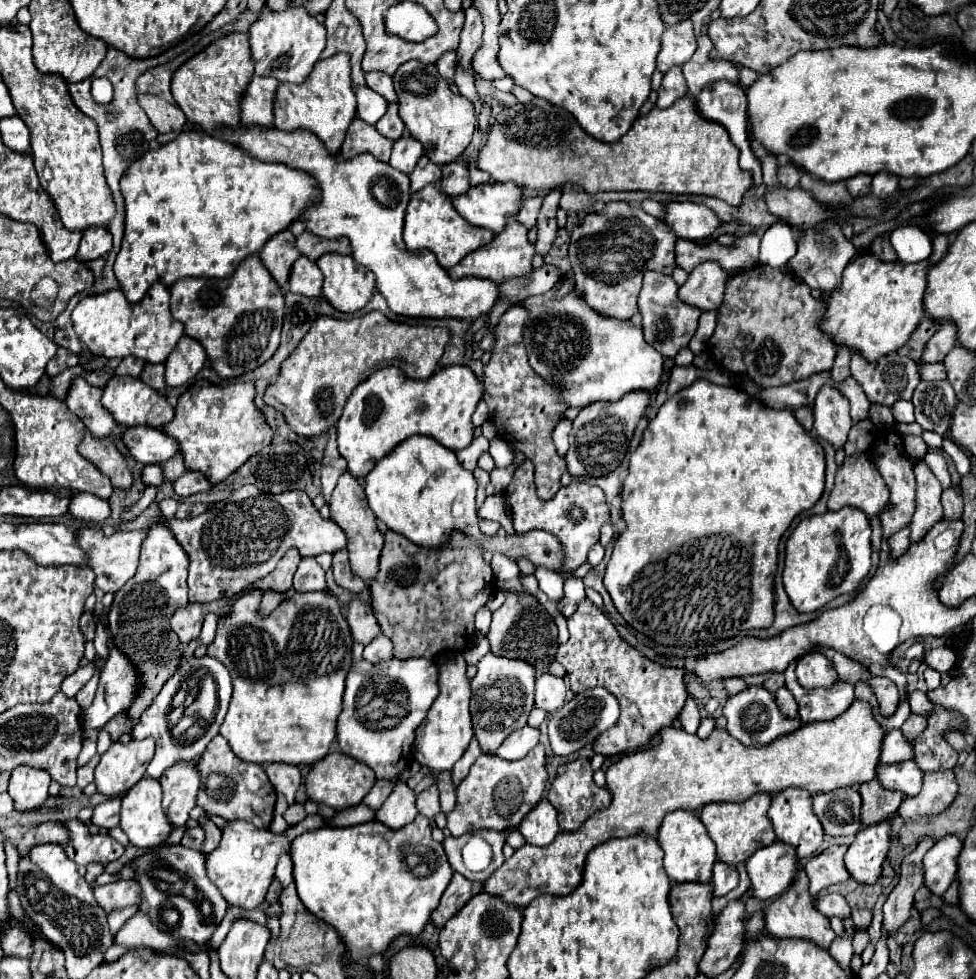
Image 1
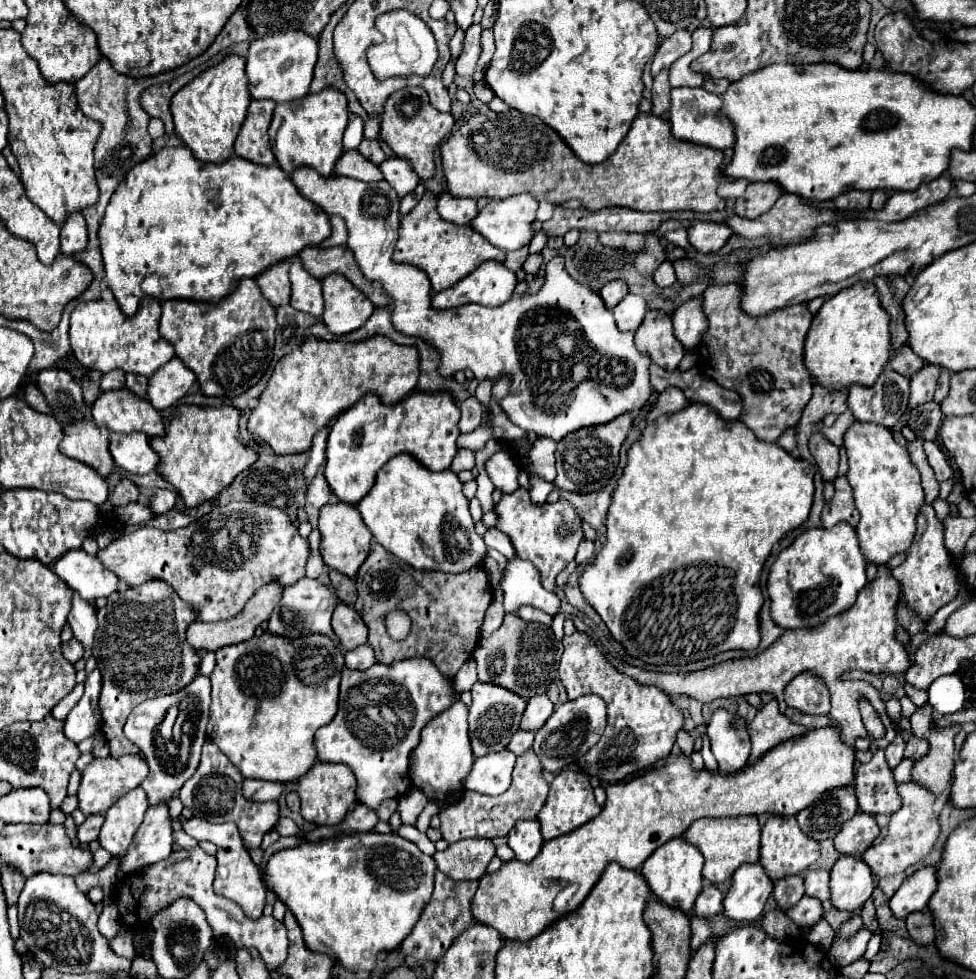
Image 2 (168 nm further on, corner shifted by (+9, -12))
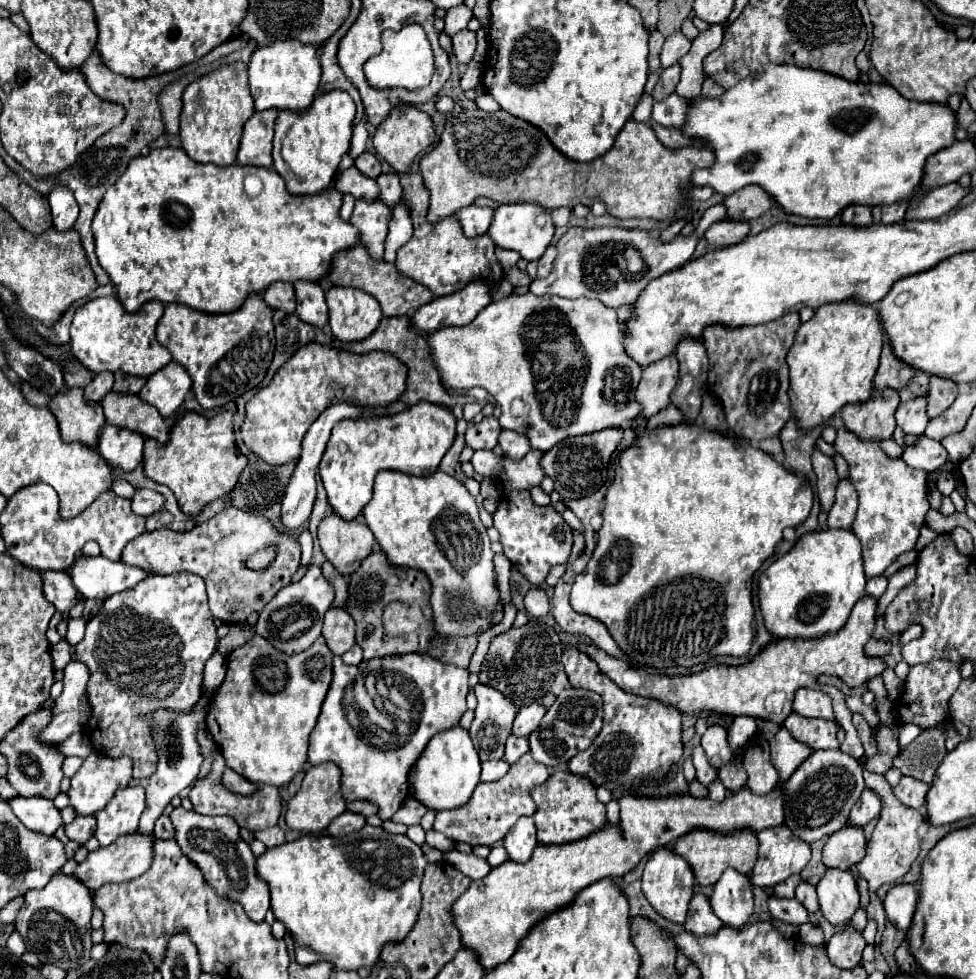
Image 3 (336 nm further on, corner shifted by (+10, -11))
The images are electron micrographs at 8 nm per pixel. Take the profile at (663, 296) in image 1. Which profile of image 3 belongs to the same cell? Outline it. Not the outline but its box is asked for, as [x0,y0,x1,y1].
[636,356,678,418]

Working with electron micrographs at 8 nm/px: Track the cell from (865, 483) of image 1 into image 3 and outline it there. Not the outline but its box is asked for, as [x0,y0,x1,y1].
[828,480,858,530]

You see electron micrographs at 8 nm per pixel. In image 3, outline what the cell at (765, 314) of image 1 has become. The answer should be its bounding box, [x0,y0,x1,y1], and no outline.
[704,312,798,442]

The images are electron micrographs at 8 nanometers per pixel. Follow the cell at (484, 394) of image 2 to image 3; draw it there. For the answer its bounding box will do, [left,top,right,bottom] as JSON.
[466,416,500,450]

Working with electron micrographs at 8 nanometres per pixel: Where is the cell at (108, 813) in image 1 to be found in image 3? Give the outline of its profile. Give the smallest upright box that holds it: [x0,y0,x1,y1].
[64,816,96,844]

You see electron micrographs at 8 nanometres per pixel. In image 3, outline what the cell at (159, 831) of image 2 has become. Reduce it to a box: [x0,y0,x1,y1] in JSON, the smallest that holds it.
[72,832,154,890]

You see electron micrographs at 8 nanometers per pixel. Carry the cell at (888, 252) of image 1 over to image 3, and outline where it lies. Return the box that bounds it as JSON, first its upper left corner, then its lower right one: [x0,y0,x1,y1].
[874,334,914,392]

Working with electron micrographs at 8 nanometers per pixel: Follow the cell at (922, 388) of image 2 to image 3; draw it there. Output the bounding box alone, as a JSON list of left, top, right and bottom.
[896,398,928,436]

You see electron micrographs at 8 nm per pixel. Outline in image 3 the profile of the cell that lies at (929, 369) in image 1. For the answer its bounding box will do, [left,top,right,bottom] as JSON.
[928,378,958,418]

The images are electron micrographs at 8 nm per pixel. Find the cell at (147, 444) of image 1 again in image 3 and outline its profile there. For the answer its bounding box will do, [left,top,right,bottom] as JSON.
[98,424,144,470]

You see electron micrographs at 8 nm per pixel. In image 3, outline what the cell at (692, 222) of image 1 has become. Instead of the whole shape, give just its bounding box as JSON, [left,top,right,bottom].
[704,220,750,246]

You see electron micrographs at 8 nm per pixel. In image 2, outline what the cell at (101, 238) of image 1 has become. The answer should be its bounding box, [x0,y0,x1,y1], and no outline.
[61,213,89,257]

